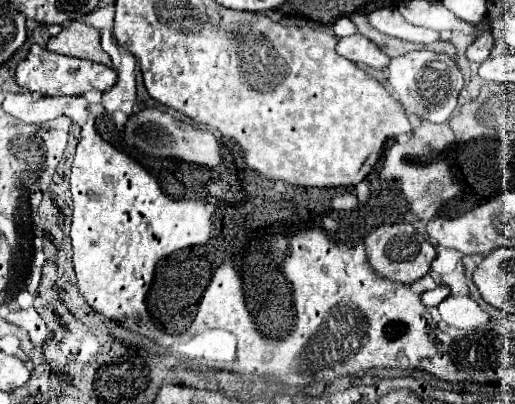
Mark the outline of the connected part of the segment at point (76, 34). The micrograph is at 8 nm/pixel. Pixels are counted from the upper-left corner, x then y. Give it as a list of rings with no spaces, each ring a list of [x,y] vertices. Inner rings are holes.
[[[80,20],[68,22],[58,36],[48,40],[46,48],[56,54],[86,58],[104,66],[112,66],[110,56],[100,46],[100,34]]]

